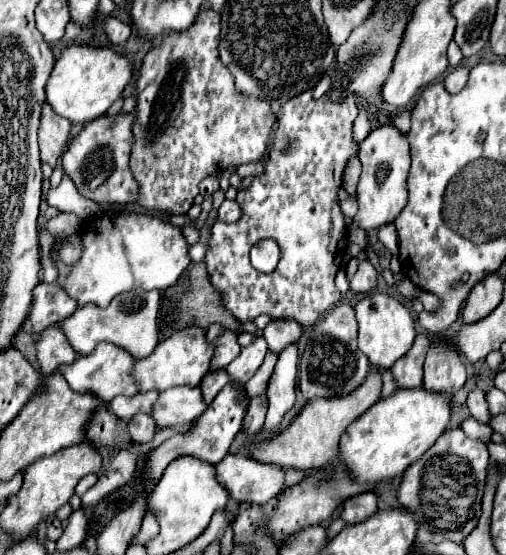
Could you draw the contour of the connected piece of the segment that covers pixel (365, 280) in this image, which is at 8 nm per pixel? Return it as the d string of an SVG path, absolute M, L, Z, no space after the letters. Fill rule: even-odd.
M362 260L360 266L358 266L358 272L350 280L350 290L352 292L368 292L376 284L378 284L378 272L376 272L376 268L368 260Z

